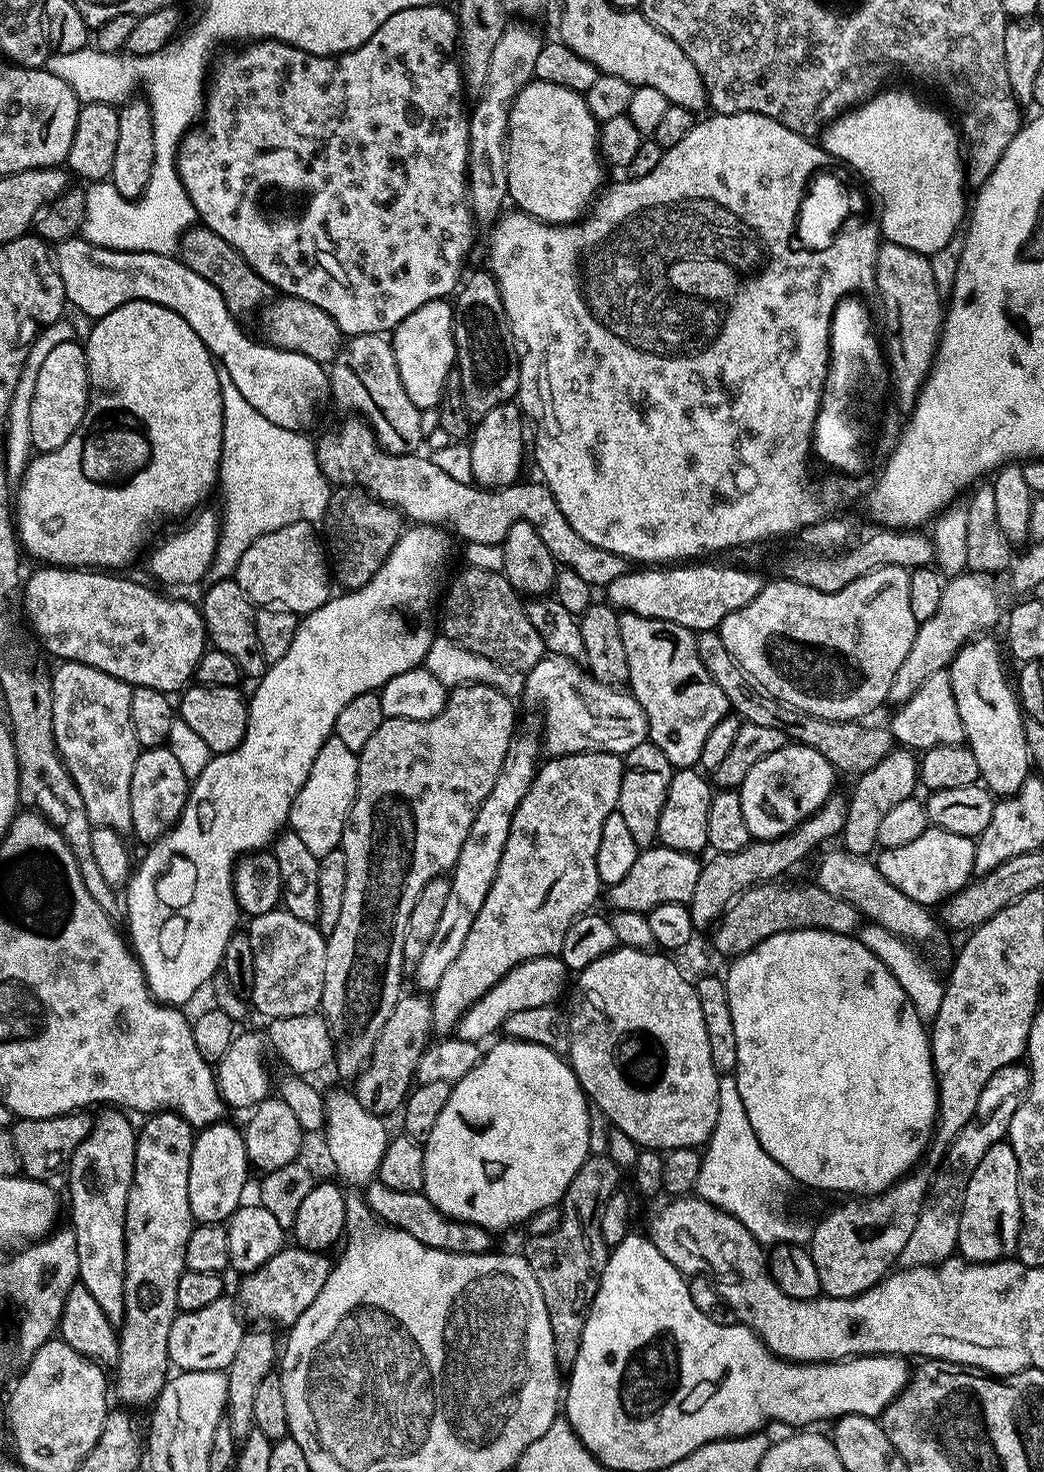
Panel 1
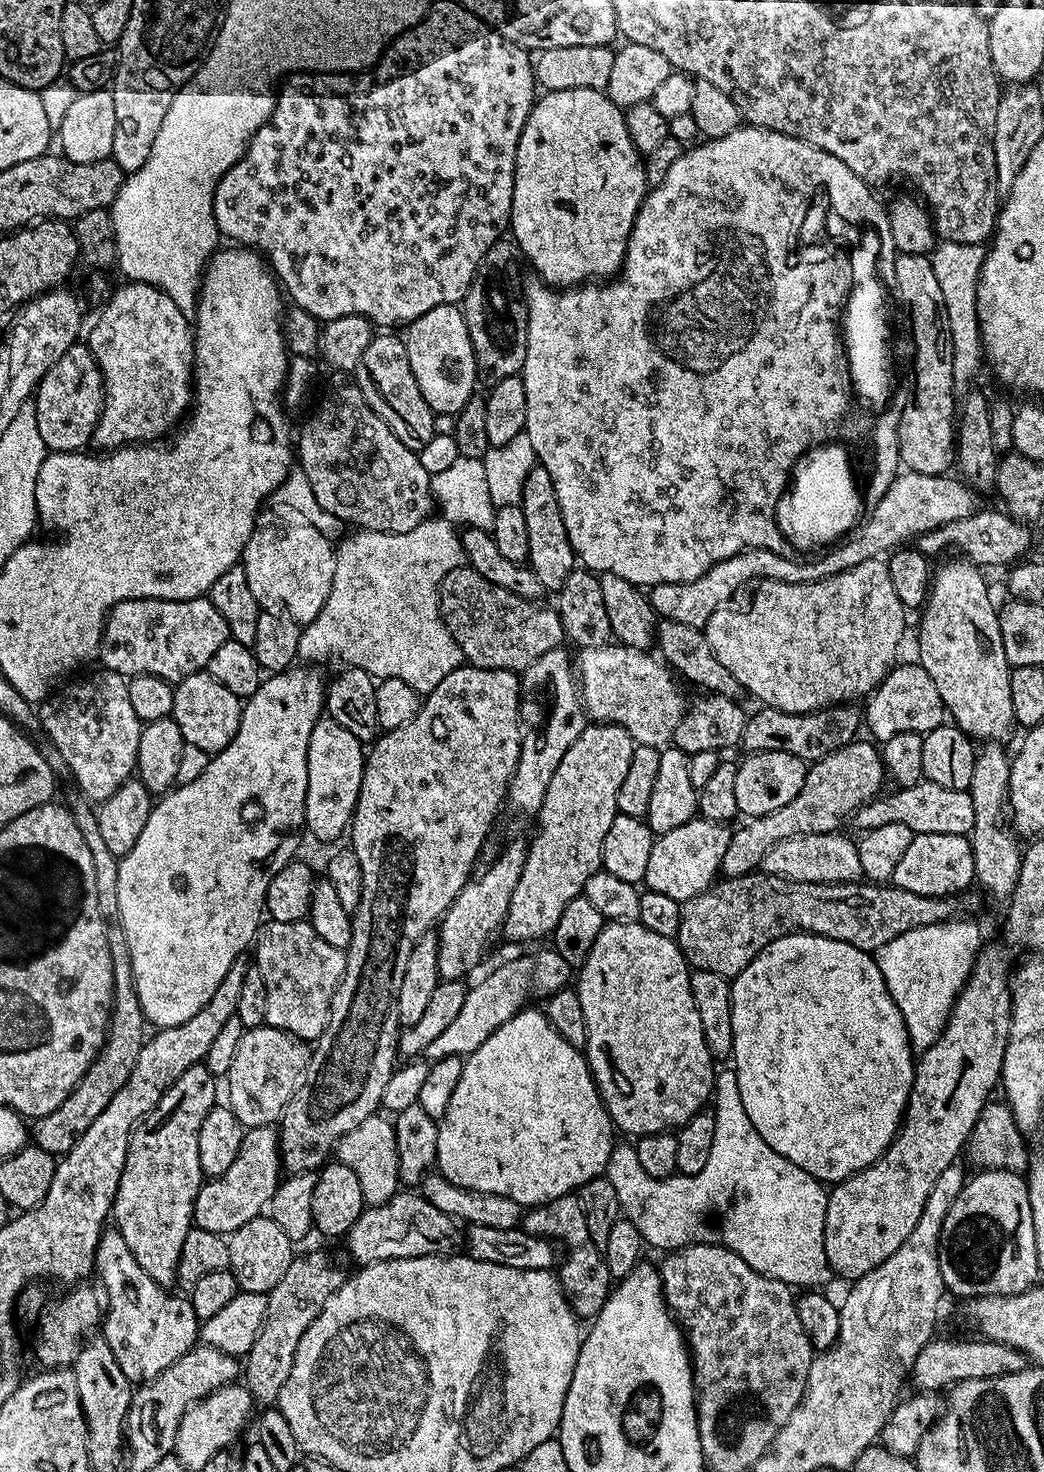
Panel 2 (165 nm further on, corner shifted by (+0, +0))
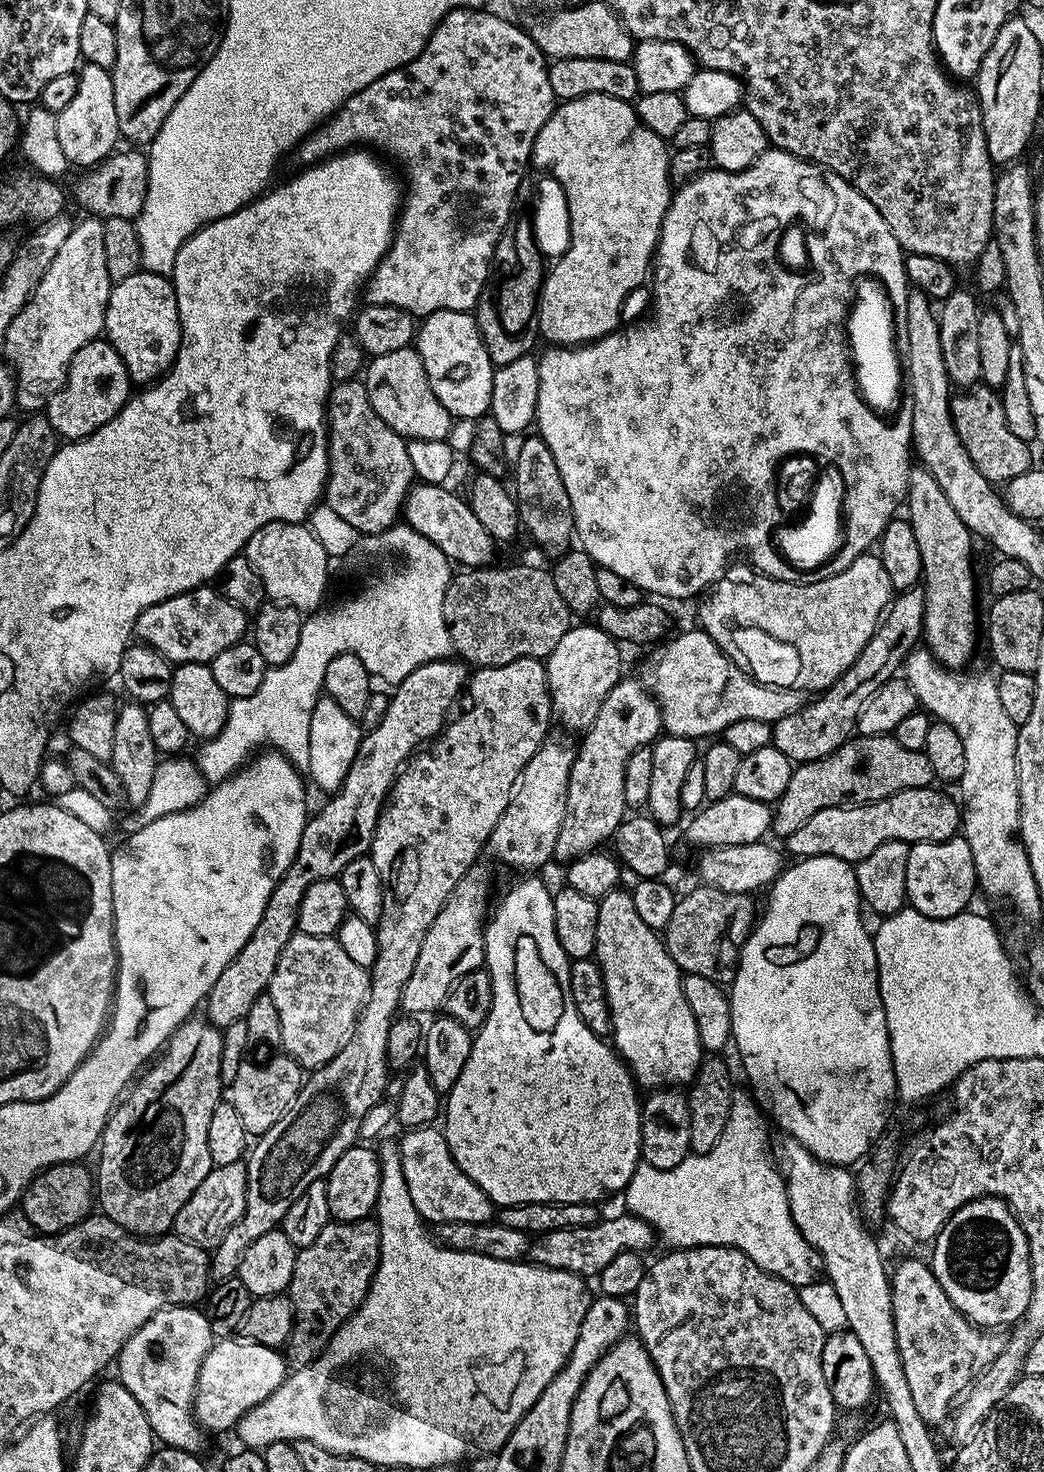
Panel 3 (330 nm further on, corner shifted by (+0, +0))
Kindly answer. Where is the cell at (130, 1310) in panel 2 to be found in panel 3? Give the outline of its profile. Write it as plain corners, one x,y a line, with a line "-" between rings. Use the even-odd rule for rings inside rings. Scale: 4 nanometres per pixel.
185,1306
183,1308
163,1308
158,1310
158,1314
151,1316
122,1346
119,1356
114,1361
114,1368
117,1368
118,1379
130,1394
134,1394
134,1399
138,1401
138,1406
146,1414
146,1422
150,1422
153,1437
161,1445
187,1452
199,1453
200,1447
206,1439
205,1433
199,1424
196,1423
196,1413
194,1405
196,1402
196,1383
202,1362
206,1354
212,1349
214,1337
210,1330
210,1322
203,1311
196,1306

